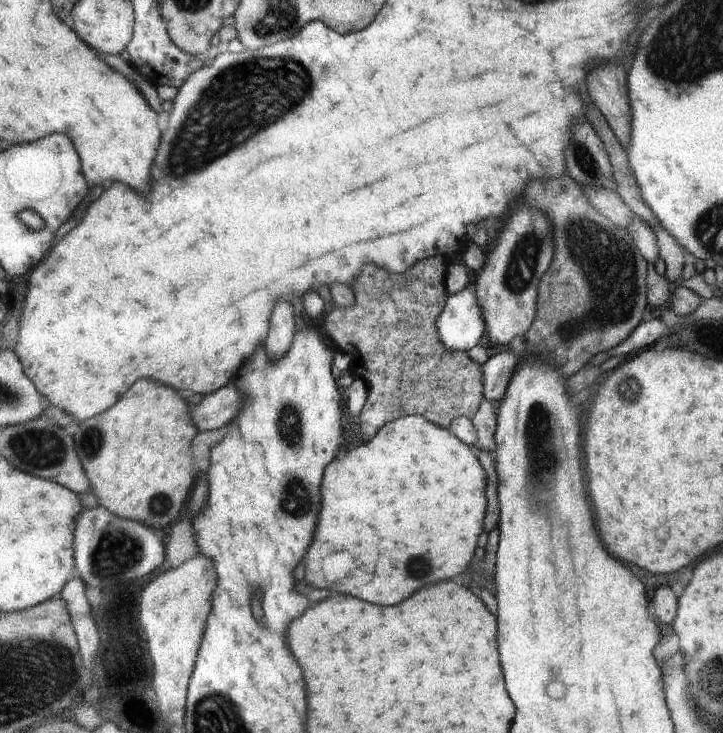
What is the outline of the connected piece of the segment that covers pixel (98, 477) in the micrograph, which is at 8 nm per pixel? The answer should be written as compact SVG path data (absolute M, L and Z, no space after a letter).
M139 380L139 382L135 384L135 388L131 388L131 392L127 392L127 396L123 396L123 400L121 400L119 404L115 404L115 408L99 414L99 416L95 416L95 418L91 418L91 420L80 423L76 422L77 429L73 435L76 448L79 458L86 468L87 476L94 488L93 492L97 496L100 506L107 507L111 512L114 512L120 517L151 525L160 531L168 531L171 520L173 520L175 516L181 516L183 513L183 506L185 506L185 502L187 502L187 498L189 498L189 492L191 492L191 488L193 488L193 482L195 482L195 476L193 476L193 440L195 440L195 436L197 436L197 426L193 424L194 418L189 408L191 408L191 404L187 404L187 402L179 396L178 390L173 390L173 388L165 386L165 384L159 384L159 382L155 382L155 380Z

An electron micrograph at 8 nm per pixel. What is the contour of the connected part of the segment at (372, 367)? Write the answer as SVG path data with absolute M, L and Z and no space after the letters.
M434 256L403 274L389 274L375 264L369 264L353 286L356 303L351 308L333 306L325 313L324 329L341 350L347 350L348 346L355 349L355 364L351 364L353 376L363 379L369 387L369 398L360 414L360 423L380 429L398 418L421 415L449 429L459 417L473 420L480 409L484 399L482 365L473 362L466 351L448 351L439 338L438 320L451 295L446 287L448 264L448 258Z

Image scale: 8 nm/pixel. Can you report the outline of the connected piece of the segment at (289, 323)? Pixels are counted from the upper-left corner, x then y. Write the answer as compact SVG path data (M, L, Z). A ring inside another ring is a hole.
M289 302L277 304L275 316L269 324L269 336L265 342L266 353L271 361L278 361L288 355L297 332L295 312Z

